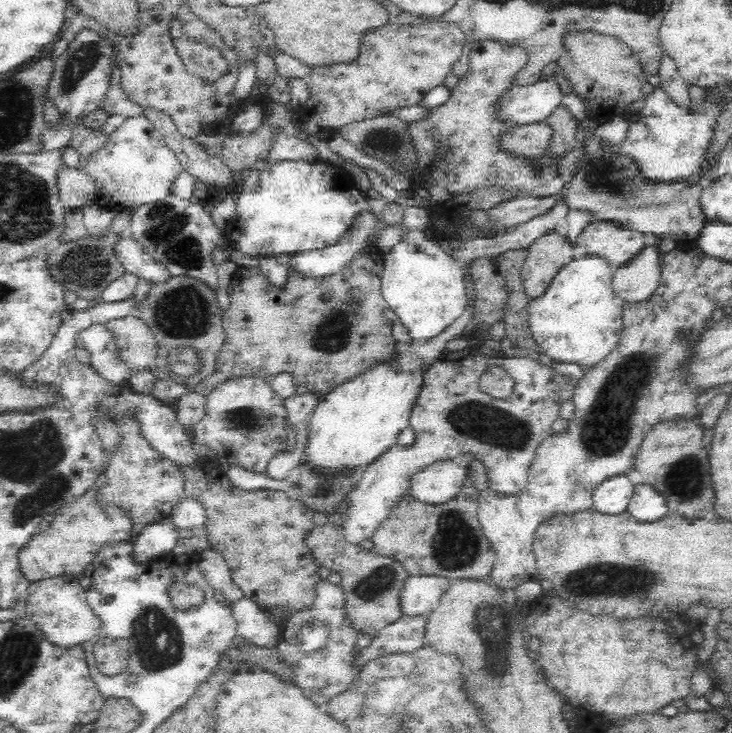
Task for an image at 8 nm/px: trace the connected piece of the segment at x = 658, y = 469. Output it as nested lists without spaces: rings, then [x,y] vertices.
[[[673,419],[672,421],[658,424],[646,434],[644,442],[636,454],[635,468],[640,473],[640,482],[650,485],[664,498],[668,514],[679,515],[691,519],[703,519],[706,514],[716,512],[716,483],[712,477],[710,456],[707,447],[702,444],[703,430],[698,426],[697,421]]]

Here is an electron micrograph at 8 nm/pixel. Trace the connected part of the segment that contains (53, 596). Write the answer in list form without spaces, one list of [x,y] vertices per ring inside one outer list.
[[[62,575],[60,578],[31,581],[25,609],[26,614],[46,633],[46,637],[60,646],[83,644],[100,632],[102,621],[88,604],[86,591],[74,575],[72,578]]]

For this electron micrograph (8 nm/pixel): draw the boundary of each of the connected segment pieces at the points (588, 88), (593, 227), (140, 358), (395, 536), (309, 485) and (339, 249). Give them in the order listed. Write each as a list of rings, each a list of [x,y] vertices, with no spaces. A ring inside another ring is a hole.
[[[590,31],[568,34],[557,65],[562,70],[562,76],[572,86],[572,93],[583,101],[589,121],[605,123],[612,117],[633,121],[635,113],[630,112],[630,103],[644,99],[642,84],[646,82],[647,74],[626,43]]]
[[[592,220],[582,229],[574,244],[582,246],[587,255],[606,259],[615,269],[641,250],[644,234],[608,221]]]
[[[136,313],[108,322],[106,329],[114,337],[120,357],[130,369],[137,371],[153,365],[157,356],[157,342],[152,330]]]
[[[469,479],[454,500],[439,505],[423,504],[420,500],[413,500],[408,495],[402,495],[388,518],[380,524],[376,534],[372,536],[374,549],[371,552],[399,562],[409,577],[438,575],[449,579],[487,579],[492,570],[493,552],[489,540],[482,534],[477,519],[478,493],[479,491],[472,486],[472,481]]]
[[[304,458],[302,462],[297,464],[296,474],[298,480],[297,489],[290,491],[294,498],[297,498],[304,505],[306,510],[311,510],[314,514],[324,514],[324,516],[332,516],[343,512],[347,499],[356,488],[357,479],[360,478],[360,468],[350,467],[350,465],[340,465],[335,469],[322,469],[310,463],[310,459]]]
[[[360,216],[360,230],[350,230],[338,246],[293,252],[286,265],[291,274],[304,278],[318,278],[336,272],[358,250],[372,243],[374,216]]]

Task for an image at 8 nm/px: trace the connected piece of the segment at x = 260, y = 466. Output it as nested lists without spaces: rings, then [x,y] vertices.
[[[250,376],[236,377],[221,382],[207,396],[205,415],[195,426],[196,437],[204,444],[210,445],[218,453],[218,464],[222,471],[228,470],[228,466],[237,462],[246,470],[263,472],[267,460],[275,453],[286,449],[285,421],[287,412],[281,397],[272,390],[267,380]]]

